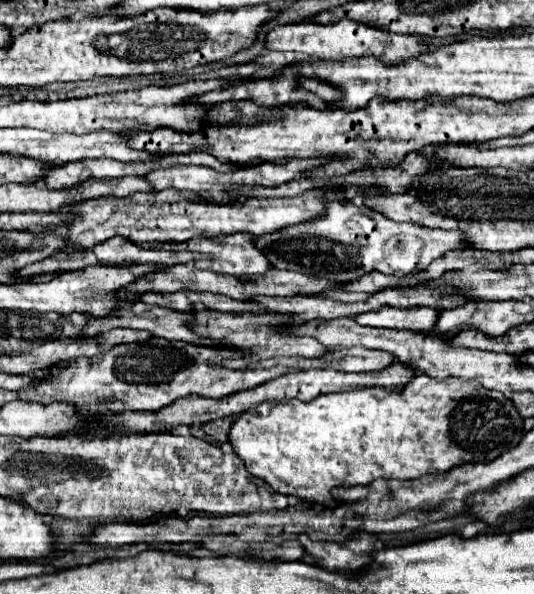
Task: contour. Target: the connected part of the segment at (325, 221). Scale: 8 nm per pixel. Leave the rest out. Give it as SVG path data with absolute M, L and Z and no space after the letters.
M329 202L327 212L311 222L303 222L297 226L289 226L283 230L277 230L267 236L255 238L257 246L265 250L267 258L275 268L285 268L285 270L297 270L307 276L317 276L317 278L327 278L333 282L351 282L357 280L359 276L367 272L383 272L383 274L393 274L393 276L407 276L407 274L417 274L421 270L427 270L427 266L443 256L449 250L461 250L469 248L467 236L459 230L431 230L419 224L399 224L389 220L387 216L367 208L367 206L355 206L351 202Z

